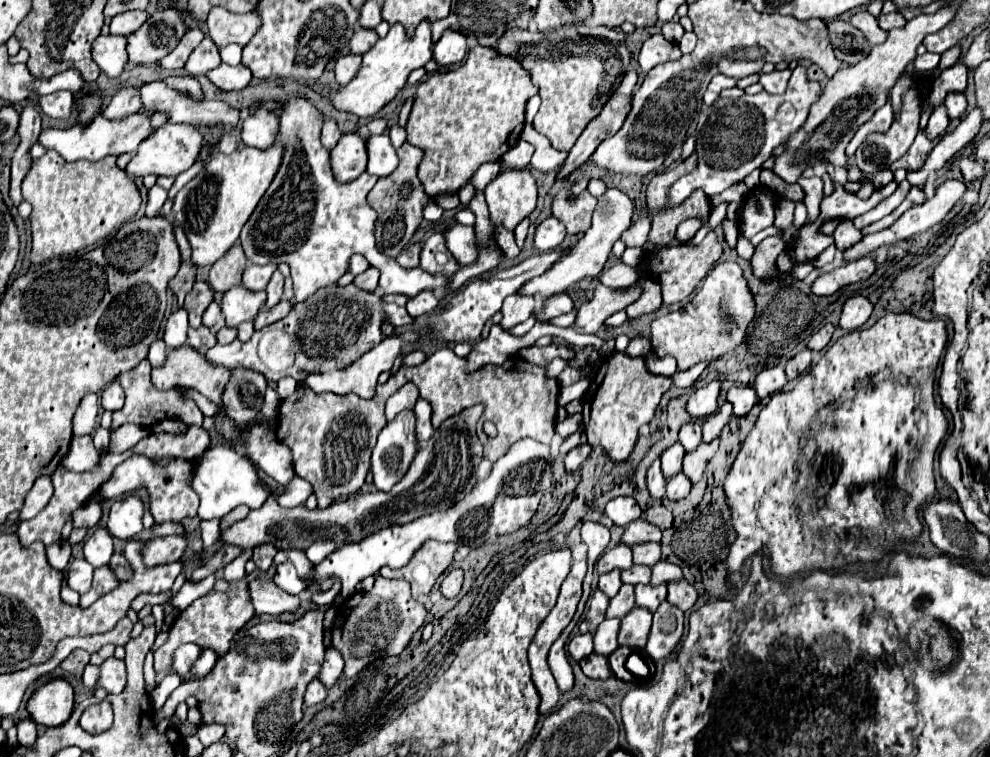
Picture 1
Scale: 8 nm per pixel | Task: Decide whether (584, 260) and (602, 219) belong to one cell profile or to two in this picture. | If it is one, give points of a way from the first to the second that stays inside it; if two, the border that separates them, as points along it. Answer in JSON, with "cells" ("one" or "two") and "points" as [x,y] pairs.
{"cells":"one","points":[[591,240]]}

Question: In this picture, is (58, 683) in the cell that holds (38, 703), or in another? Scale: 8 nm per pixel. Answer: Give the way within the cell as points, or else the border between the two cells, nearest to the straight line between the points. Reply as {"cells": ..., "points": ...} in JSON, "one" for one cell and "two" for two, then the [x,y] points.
{"cells":"one","points":[[45,690]]}

